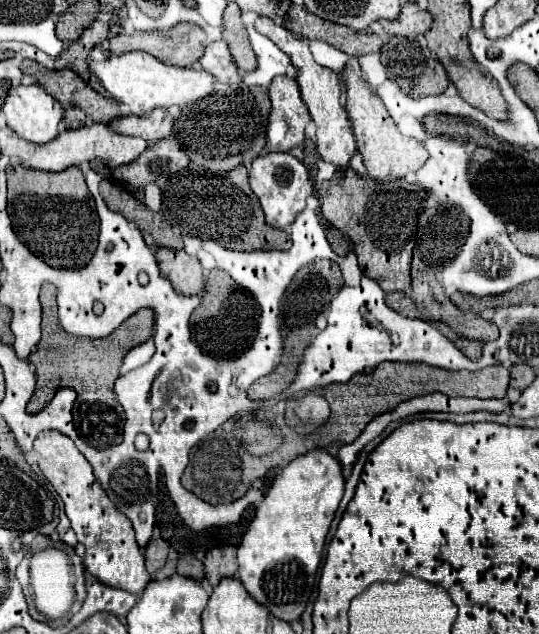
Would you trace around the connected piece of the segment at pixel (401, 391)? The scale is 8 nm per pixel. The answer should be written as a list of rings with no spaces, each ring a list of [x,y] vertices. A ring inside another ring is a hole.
[[[385,362],[379,364],[371,374],[357,374],[345,384],[331,384],[319,388],[317,392],[331,402],[331,420],[319,428],[319,436],[327,438],[327,446],[339,442],[353,442],[361,430],[379,414],[395,410],[397,404],[411,400],[415,396],[441,392],[445,396],[467,396],[467,398],[503,398],[509,386],[509,370],[503,366],[487,366],[477,372],[449,372],[441,368],[431,368],[419,362]],[[337,418],[345,422],[337,422]]]

